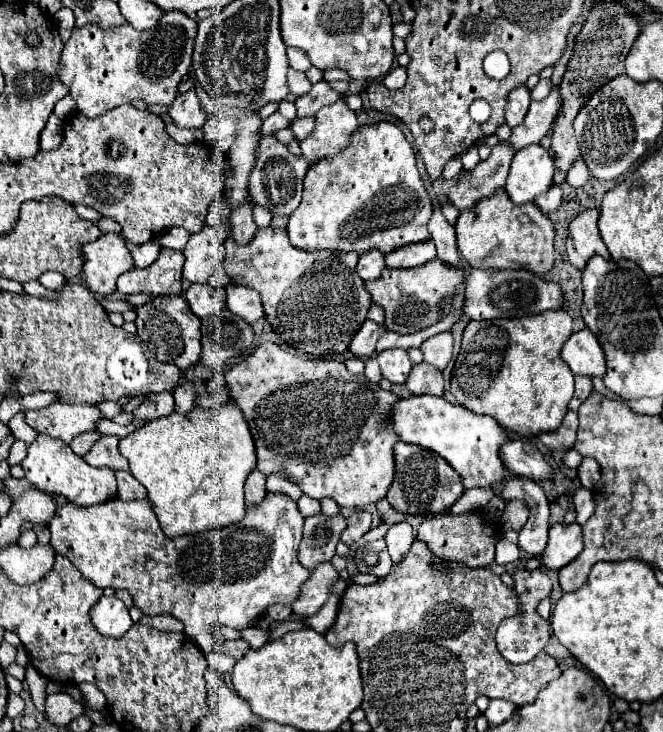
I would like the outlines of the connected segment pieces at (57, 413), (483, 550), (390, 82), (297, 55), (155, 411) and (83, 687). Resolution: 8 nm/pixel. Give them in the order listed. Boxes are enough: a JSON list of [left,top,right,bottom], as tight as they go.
[[26,403,102,443],[418,513,498,567],[382,67,406,89],[286,47,312,71],[134,393,174,421],[78,683,106,711]]

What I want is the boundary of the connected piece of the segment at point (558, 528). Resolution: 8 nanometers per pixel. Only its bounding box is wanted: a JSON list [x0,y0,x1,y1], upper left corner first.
[542,523,582,571]

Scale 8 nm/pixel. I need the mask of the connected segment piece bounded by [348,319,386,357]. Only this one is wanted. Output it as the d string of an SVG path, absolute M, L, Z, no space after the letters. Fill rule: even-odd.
M368 319L360 327L360 331L356 333L356 337L352 339L348 349L358 357L372 357L376 351L376 341L382 333L386 333L386 325L378 325L378 323Z

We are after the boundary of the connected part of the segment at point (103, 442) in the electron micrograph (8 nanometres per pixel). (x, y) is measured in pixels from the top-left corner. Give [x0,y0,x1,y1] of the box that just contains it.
[84,435,128,471]

